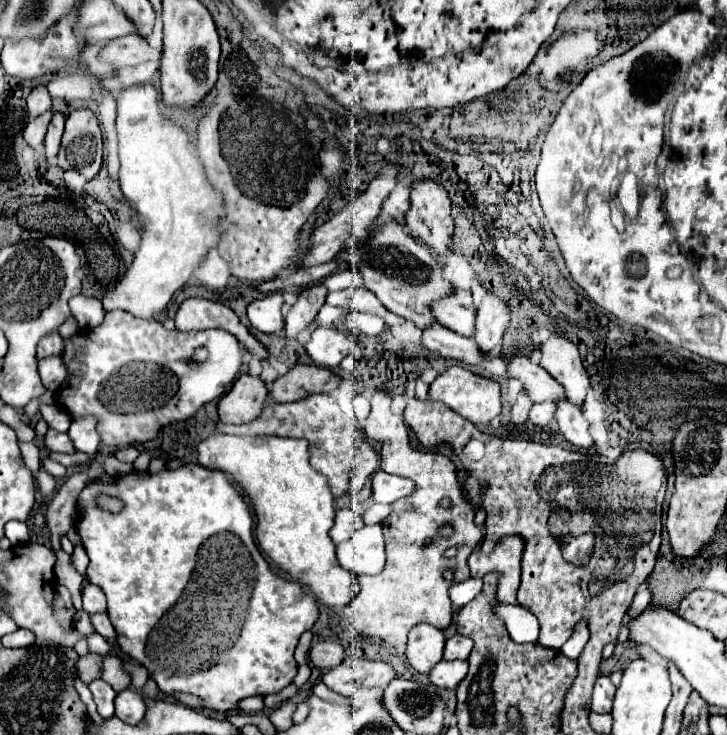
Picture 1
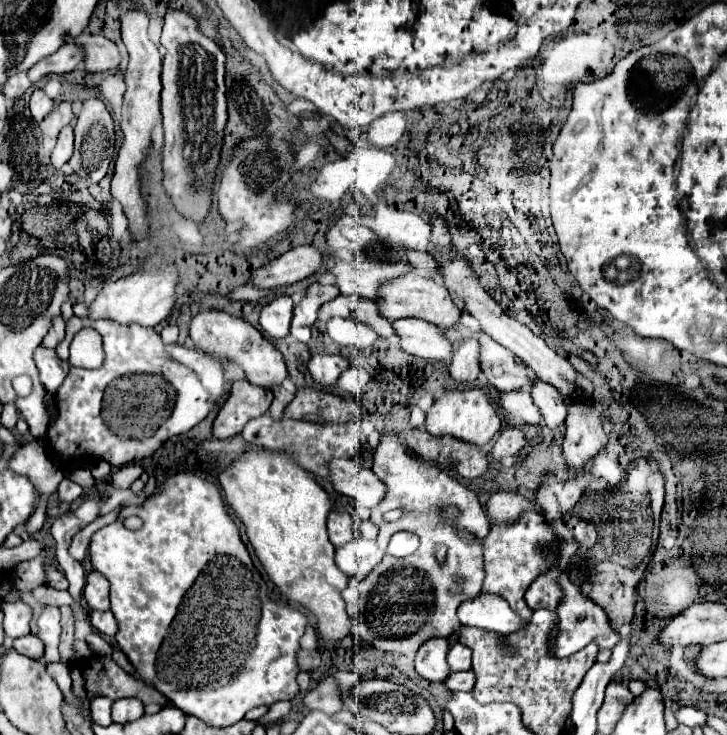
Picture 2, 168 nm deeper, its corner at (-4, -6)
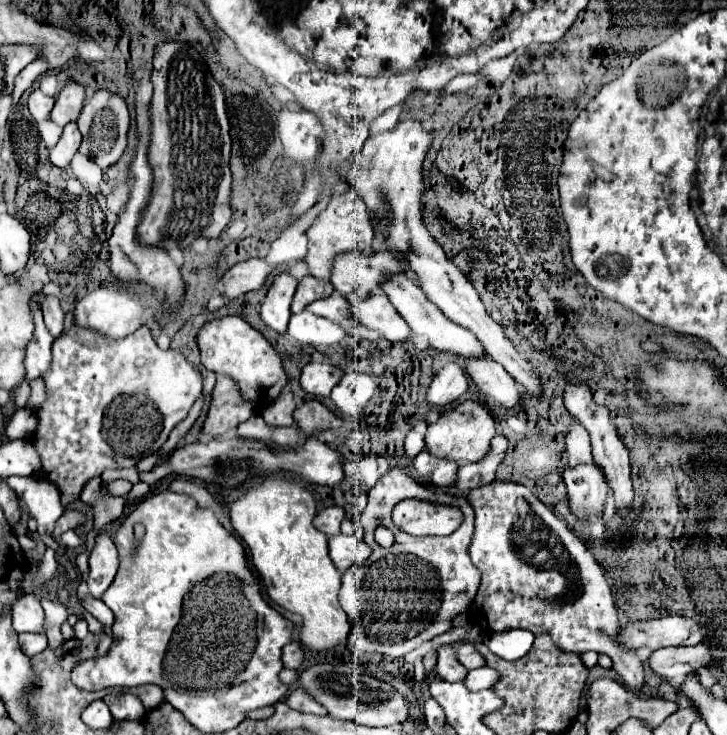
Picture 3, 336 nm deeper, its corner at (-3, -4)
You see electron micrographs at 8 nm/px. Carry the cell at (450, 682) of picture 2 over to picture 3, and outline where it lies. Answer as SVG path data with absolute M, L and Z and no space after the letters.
M488 666L484 668L478 668L478 670L470 670L464 684L472 690L472 692L480 692L480 690L486 690L486 688L492 688L494 682L500 680L500 674Z

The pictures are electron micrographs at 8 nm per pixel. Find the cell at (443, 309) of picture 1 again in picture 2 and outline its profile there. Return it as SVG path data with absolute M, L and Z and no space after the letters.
M409 272L409 276L403 276L401 280L391 280L383 286L379 300L377 300L379 312L389 318L389 320L399 320L399 318L421 318L431 324L437 324L445 330L453 328L459 324L459 318L463 310L453 302L451 294L447 292L445 284L441 280L429 280L421 276L419 272Z

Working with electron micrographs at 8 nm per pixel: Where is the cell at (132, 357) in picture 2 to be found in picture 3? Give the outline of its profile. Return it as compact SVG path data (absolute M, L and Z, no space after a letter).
M72 326L68 330L66 336L60 336L54 340L54 346L52 346L52 362L50 362L50 368L46 374L40 376L44 380L44 386L46 386L46 400L38 406L38 410L34 412L36 416L36 452L40 454L40 460L42 460L42 476L48 478L60 494L68 494L68 496L80 496L82 488L86 486L86 482L94 476L100 476L104 470L118 470L118 468L132 468L138 464L138 460L142 460L144 456L150 456L150 454L158 454L160 448L164 446L164 442L168 440L168 434L172 432L172 428L186 418L188 410L192 408L192 404L196 402L196 398L202 396L202 376L198 372L198 368L190 366L190 362L180 354L180 352L174 352L174 350L160 350L150 334L150 330L146 326L138 328L134 334L114 342L106 336L100 336L92 330L86 330L86 328L78 328L78 326Z

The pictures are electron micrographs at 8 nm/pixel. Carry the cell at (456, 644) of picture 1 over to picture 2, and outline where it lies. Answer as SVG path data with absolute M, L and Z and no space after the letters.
M455 642L449 650L449 656L447 656L447 662L451 666L451 672L459 672L459 670L471 670L471 650L461 644L461 642Z

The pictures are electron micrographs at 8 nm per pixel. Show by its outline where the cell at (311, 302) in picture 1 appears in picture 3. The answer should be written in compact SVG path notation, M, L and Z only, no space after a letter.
M304 276L298 284L298 290L292 300L292 312L302 312L306 304L326 298L334 292L334 286L328 280L318 280L314 276Z

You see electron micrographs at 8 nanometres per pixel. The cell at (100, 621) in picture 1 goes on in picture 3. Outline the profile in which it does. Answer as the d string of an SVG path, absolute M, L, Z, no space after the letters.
M86 596L86 598L82 600L82 606L84 606L84 608L102 624L102 626L106 626L106 628L112 626L114 614L112 614L112 610L110 610L102 600L92 598L92 596Z

